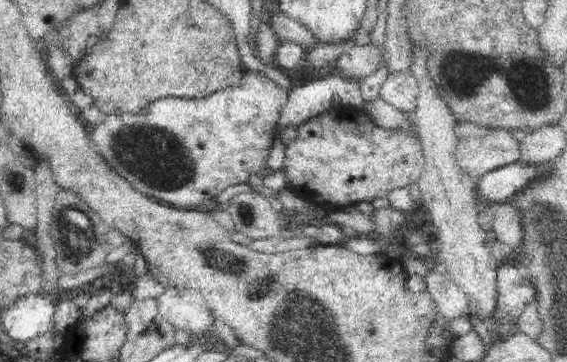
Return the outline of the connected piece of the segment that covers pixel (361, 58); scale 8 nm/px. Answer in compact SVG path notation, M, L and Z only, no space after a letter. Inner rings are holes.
M352 43L337 59L336 71L346 77L360 79L371 75L385 63L385 51L382 47L372 44L357 45Z

